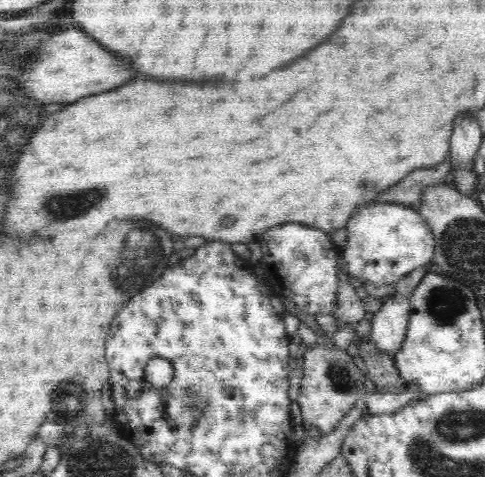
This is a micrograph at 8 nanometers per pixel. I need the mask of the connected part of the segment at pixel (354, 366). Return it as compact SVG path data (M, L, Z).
M312 345L303 356L303 375L297 404L301 409L303 422L316 427L321 435L335 430L339 421L354 407L358 399L365 396L366 372L361 363L348 354L347 350L322 348Z

